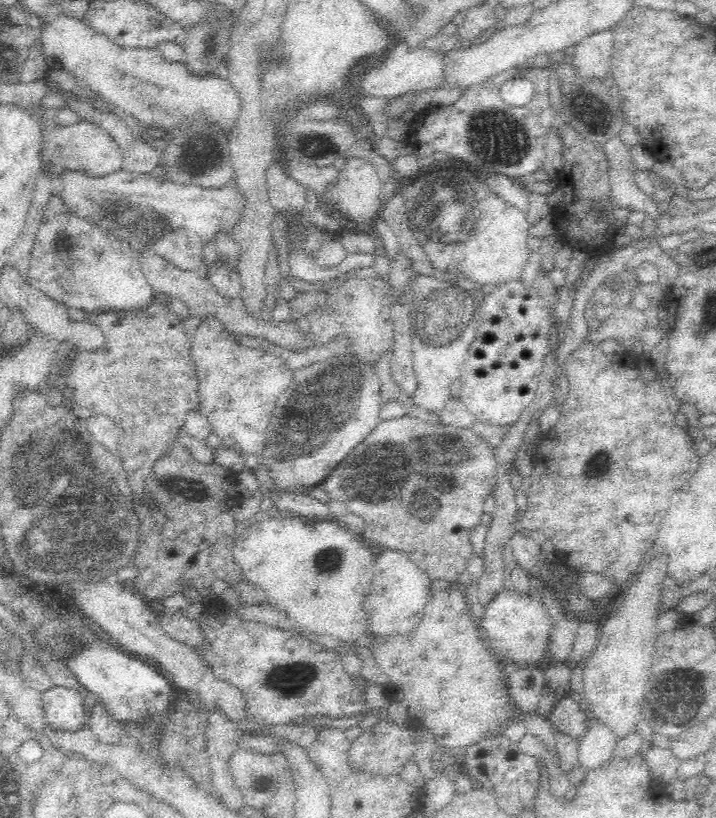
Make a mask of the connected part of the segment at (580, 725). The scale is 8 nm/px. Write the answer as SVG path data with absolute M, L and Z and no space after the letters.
M569 696L560 700L551 710L552 714L548 718L554 727L566 730L572 736L580 736L586 730L586 720L593 722L590 716L586 716L578 707L576 701L572 701Z

